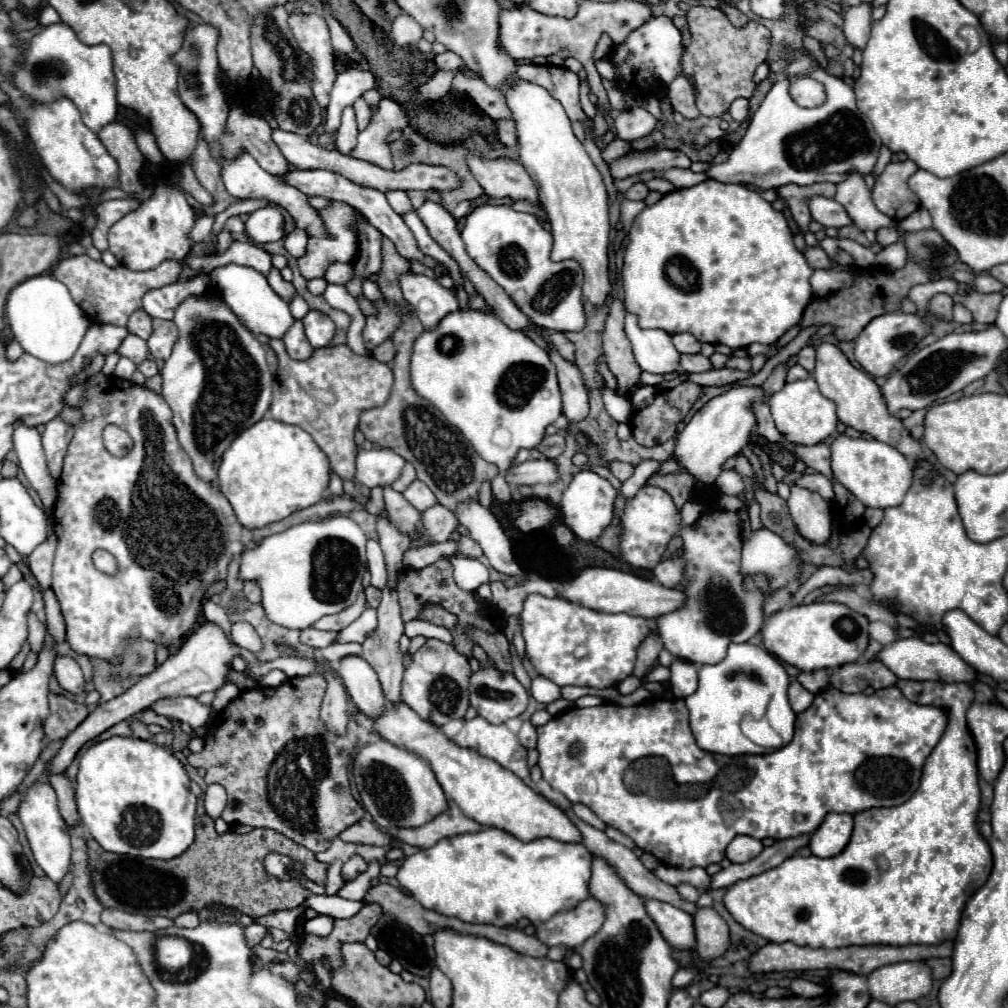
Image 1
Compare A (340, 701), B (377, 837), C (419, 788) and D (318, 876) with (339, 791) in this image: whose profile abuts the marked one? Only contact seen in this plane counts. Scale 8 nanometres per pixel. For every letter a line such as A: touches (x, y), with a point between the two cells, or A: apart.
A: touches (319, 713)
B: touches (350, 825)
C: touches (353, 757)
D: touches (308, 848)

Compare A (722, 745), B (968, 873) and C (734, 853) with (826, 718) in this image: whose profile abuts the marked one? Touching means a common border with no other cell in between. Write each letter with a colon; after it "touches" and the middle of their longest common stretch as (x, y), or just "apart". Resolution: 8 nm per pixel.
A: touches (711, 751)
B: touches (920, 774)
C: touches (739, 835)

